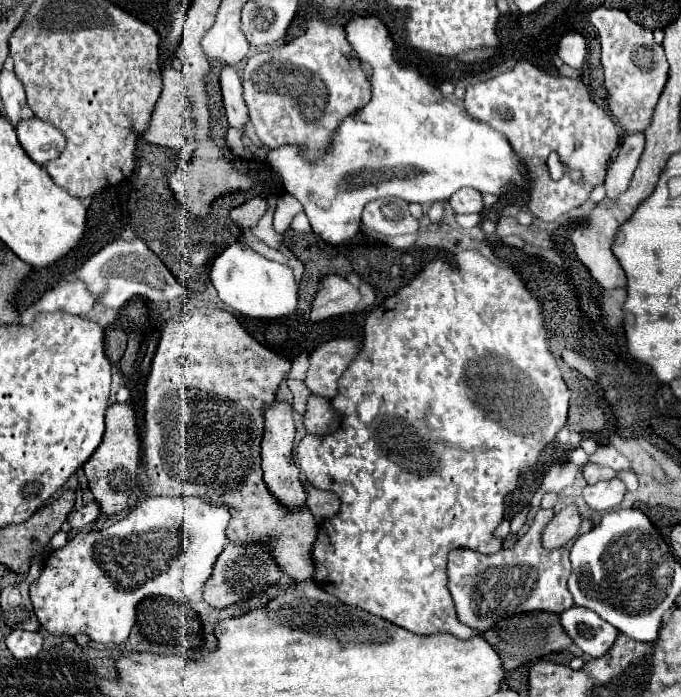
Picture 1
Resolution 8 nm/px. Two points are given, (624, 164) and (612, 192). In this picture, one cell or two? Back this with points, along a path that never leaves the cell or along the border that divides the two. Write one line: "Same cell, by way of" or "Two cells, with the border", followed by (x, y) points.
Same cell, by way of (619, 178)

